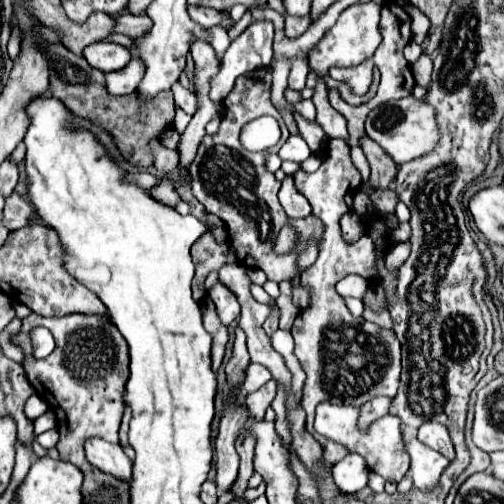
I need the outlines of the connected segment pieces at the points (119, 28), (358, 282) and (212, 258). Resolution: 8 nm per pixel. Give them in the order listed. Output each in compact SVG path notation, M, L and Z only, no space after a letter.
M122 13L116 17L116 27L114 27L114 33L122 33L122 35L128 35L132 39L138 39L142 37L148 29L152 27L150 23L150 17L146 15L132 15L132 13Z
M348 275L336 285L336 291L342 297L358 297L358 299L362 299L362 295L366 293L366 287L368 287L366 279L362 279L358 275Z
M210 232L205 233L194 243L192 259L194 259L196 268L194 281L192 281L192 293L198 303L202 303L202 299L206 297L204 279L208 277L208 273L226 265L230 261L230 257L232 257L230 245L216 243L216 239Z

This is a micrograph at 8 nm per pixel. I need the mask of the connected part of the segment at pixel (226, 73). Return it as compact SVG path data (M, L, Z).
M254 21L244 29L242 35L232 41L222 59L220 73L212 79L210 99L214 103L220 103L230 93L236 77L254 69L268 67L268 63L272 61L272 37L272 23Z

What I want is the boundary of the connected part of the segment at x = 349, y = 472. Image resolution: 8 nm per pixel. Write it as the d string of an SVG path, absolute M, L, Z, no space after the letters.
M356 453L338 461L332 469L334 483L344 493L358 493L360 489L364 489L368 483L368 473L370 471L366 467L366 461Z

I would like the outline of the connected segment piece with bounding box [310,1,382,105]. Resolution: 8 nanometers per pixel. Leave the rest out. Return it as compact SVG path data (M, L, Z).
M374 1L370 3L356 3L356 5L350 5L348 9L344 9L336 21L336 25L332 29L326 31L326 35L320 39L320 43L310 51L310 69L316 71L328 89L338 89L342 99L350 105L362 105L366 101L370 101L374 95L376 95L376 89L378 89L378 83L380 83L380 73L378 69L374 69L374 81L370 85L370 91L364 95L364 97L358 97L350 91L350 87L346 83L340 83L340 81L334 81L330 75L328 75L328 69L330 67L354 67L354 65L360 65L362 61L370 59L374 55L374 51L378 49L380 45L380 31L378 31L378 23L380 23L380 5L376 5Z

